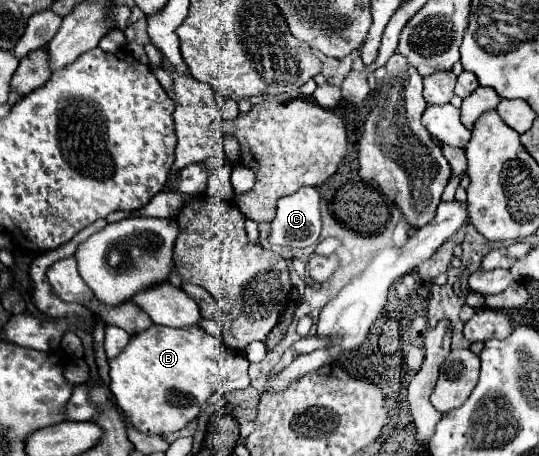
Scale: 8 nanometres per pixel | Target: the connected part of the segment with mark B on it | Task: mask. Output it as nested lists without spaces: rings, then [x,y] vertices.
[[[152,325],[150,329],[132,335],[124,351],[110,359],[110,389],[116,397],[116,405],[126,413],[126,419],[134,429],[144,435],[168,435],[192,423],[212,393],[246,389],[250,385],[248,365],[248,359],[240,351],[226,347],[218,337],[206,333],[198,325],[180,329]]]

